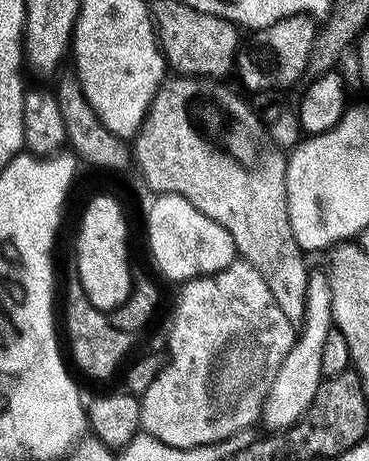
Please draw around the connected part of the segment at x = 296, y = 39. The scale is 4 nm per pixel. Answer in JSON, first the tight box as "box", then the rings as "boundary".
{"box":[236,17,311,90],"boundary":[[[301,17],[280,19],[270,27],[255,30],[249,35],[250,43],[236,54],[236,75],[248,89],[286,90],[307,77],[311,43],[302,39],[302,21]]]}

